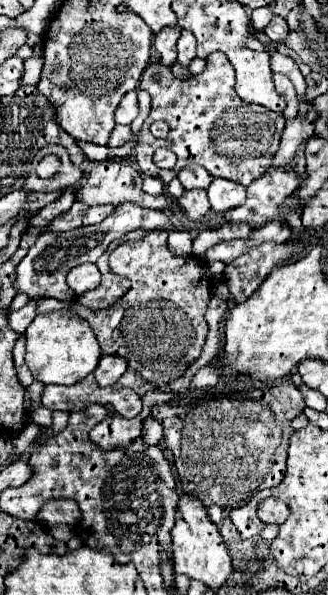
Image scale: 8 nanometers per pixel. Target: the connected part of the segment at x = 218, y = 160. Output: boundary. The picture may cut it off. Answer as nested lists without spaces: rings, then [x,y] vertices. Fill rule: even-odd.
[[[211,53],[207,57],[205,71],[197,77],[191,77],[189,81],[173,77],[171,69],[159,65],[161,63],[151,63],[139,83],[139,87],[151,95],[151,113],[143,123],[135,145],[135,159],[141,173],[169,183],[185,165],[197,163],[205,167],[213,177],[223,177],[245,187],[261,177],[271,167],[269,161],[279,149],[285,119],[271,109],[265,109],[257,103],[243,103],[237,97],[233,89],[235,71],[223,53]],[[157,119],[167,121],[171,127],[165,139],[157,139],[149,131],[149,125]],[[159,147],[167,147],[177,155],[175,169],[161,169],[153,163],[153,153]]]

